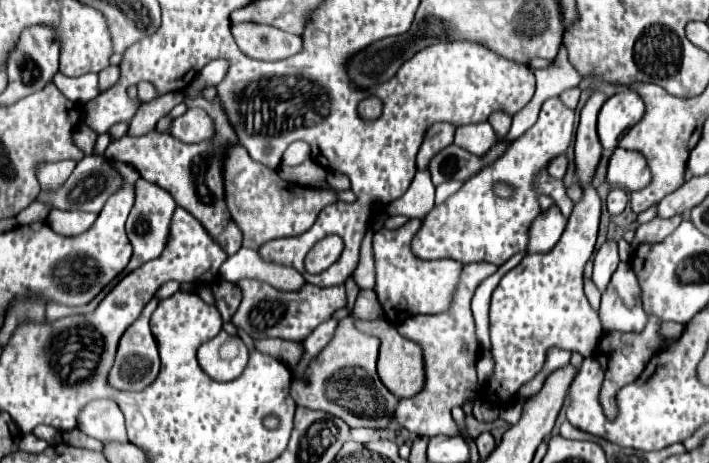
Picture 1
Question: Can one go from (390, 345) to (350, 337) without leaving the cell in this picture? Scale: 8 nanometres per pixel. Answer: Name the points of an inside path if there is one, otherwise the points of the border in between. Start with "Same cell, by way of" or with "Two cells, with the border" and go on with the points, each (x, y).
Two cells, with the border (355, 325), (365, 335), (375, 336), (379, 339), (380, 347), (376, 362), (377, 373), (383, 385), (399, 399)

